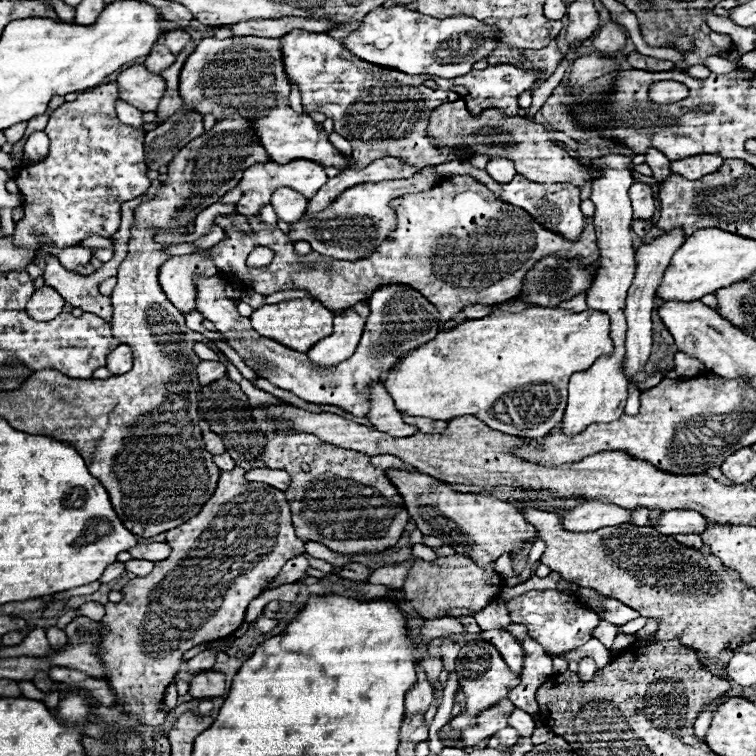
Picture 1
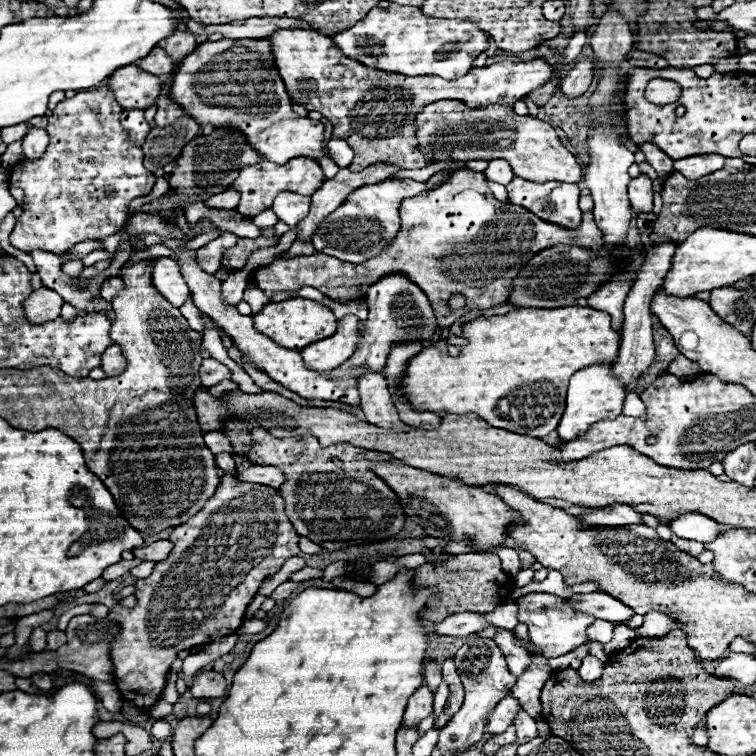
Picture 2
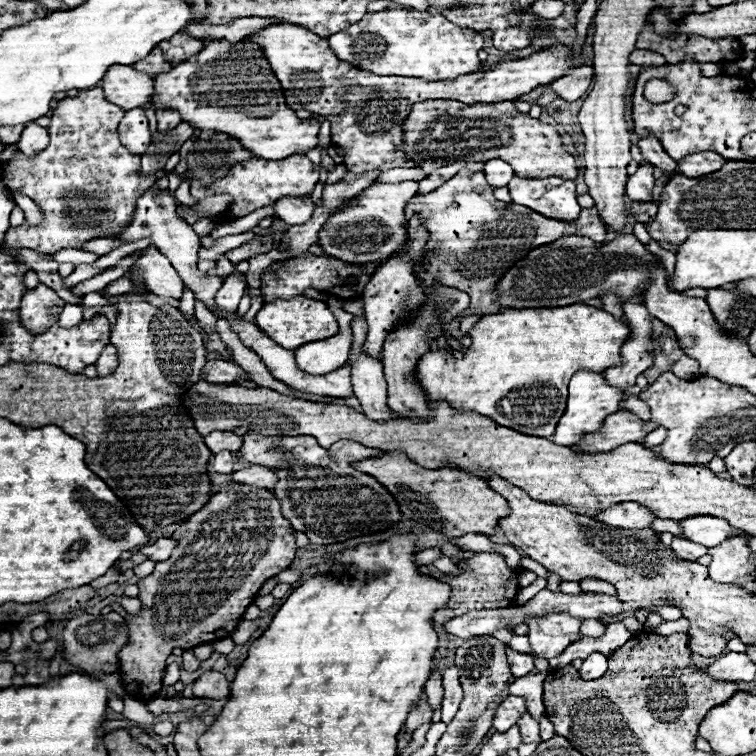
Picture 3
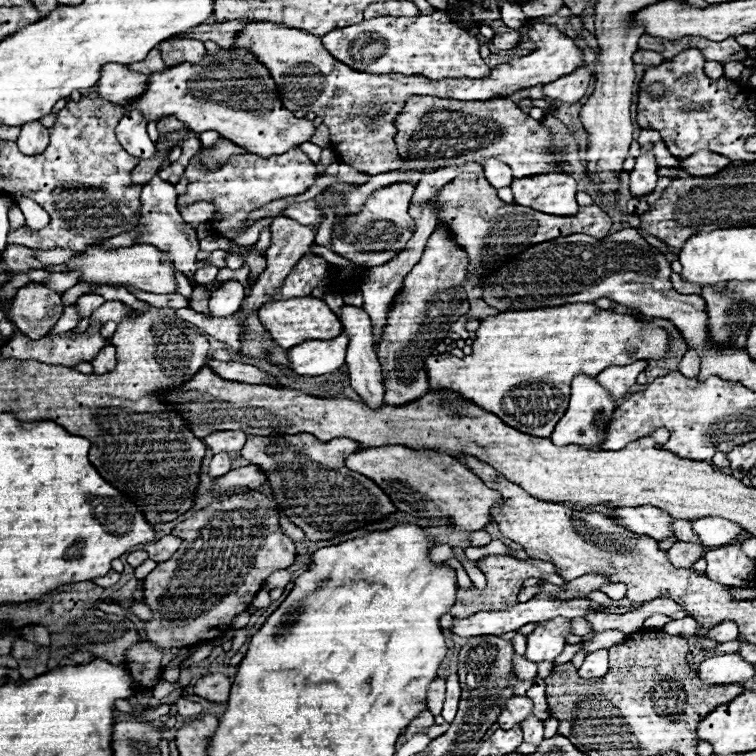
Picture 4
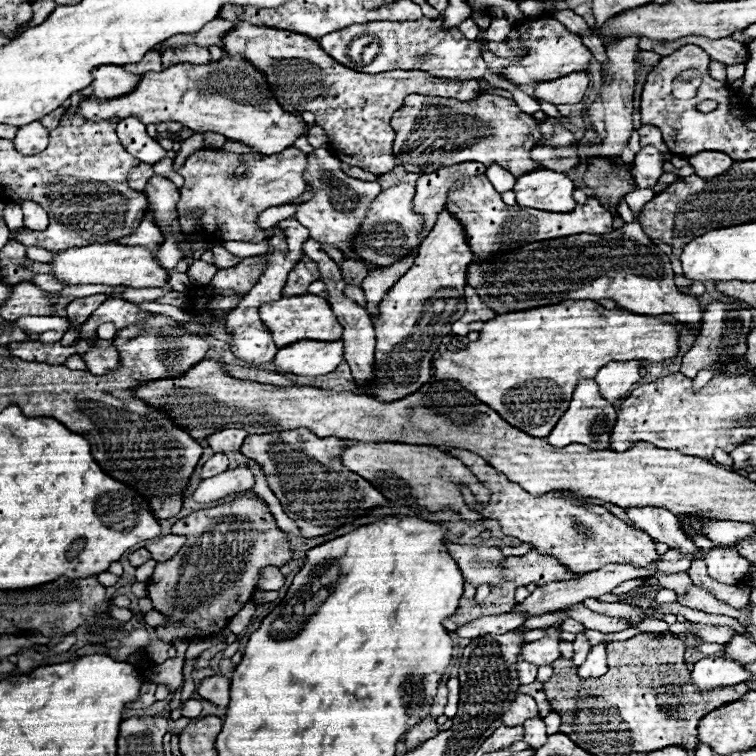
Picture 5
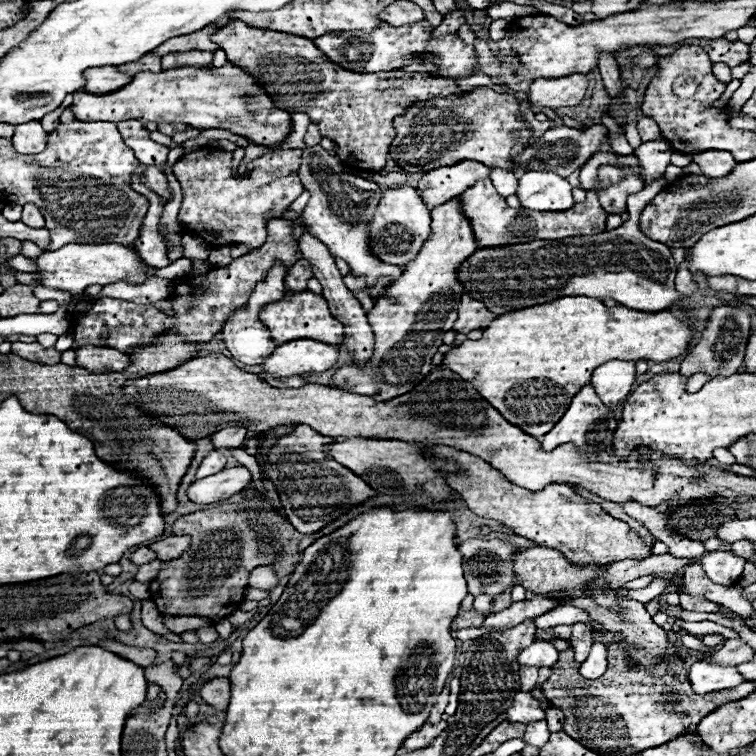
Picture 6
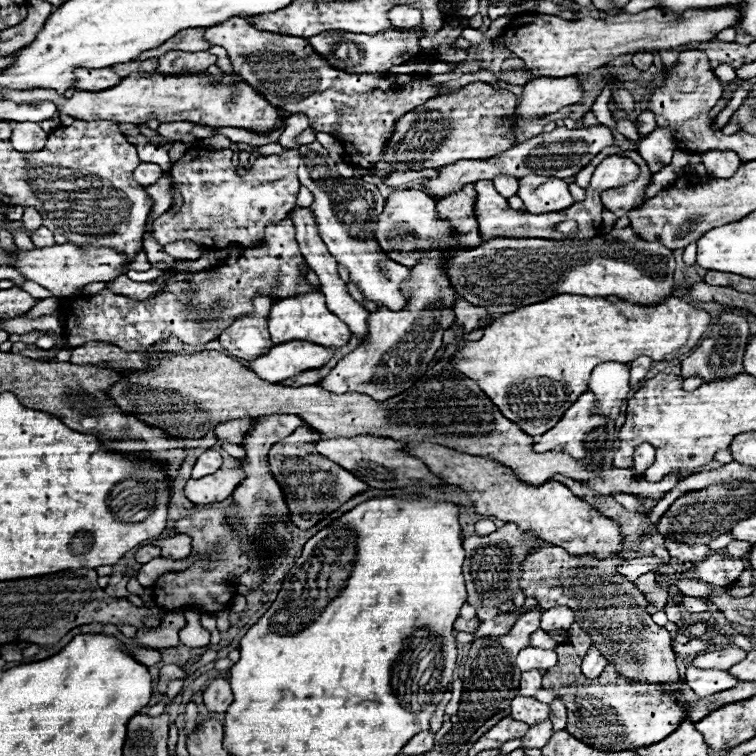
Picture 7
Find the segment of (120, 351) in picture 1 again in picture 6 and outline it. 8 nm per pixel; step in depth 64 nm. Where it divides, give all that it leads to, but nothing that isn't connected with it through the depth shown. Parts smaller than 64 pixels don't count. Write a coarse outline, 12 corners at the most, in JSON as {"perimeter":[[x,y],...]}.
{"perimeter":[[108,346],[76,348],[76,364],[92,372],[124,370],[130,356]]}

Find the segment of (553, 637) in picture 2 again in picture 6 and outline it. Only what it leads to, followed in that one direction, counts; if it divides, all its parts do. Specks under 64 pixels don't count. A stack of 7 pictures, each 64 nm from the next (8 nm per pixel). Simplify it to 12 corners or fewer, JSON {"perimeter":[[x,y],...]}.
{"perimeter":[[534,642],[518,656],[520,666],[552,668],[558,650],[548,642]]}

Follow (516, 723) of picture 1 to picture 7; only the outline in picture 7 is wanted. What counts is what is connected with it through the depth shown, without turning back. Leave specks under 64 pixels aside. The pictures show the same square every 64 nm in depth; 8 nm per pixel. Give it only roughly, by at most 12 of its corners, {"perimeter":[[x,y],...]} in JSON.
{"perimeter":[[552,722],[530,726],[522,748],[542,748],[552,736]]}

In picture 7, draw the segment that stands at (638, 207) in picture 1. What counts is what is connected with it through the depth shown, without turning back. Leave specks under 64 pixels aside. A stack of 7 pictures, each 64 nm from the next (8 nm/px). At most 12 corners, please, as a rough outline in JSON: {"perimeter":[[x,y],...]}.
{"perimeter":[[656,128],[638,146],[652,172],[670,164],[676,143],[670,128]]}

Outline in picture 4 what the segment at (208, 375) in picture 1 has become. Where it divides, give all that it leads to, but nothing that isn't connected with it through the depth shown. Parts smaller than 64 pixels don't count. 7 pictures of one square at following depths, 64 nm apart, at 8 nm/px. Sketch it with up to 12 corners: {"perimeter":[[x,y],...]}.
{"perimeter":[[208,360],[212,370],[234,382],[278,382],[278,376],[242,364]]}

